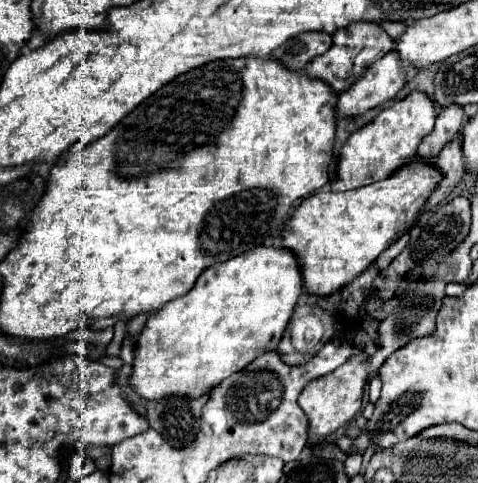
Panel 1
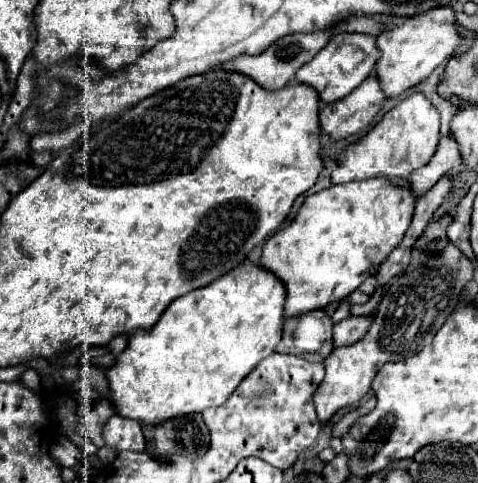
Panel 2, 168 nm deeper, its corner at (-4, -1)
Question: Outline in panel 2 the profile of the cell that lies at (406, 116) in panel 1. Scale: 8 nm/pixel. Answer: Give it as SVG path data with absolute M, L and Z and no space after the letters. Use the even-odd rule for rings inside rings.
M412 93L394 109L390 109L368 135L350 145L338 159L338 167L332 171L332 183L362 181L370 177L386 177L394 185L406 185L414 169L426 165L436 153L440 135L440 115L436 107L422 95Z

